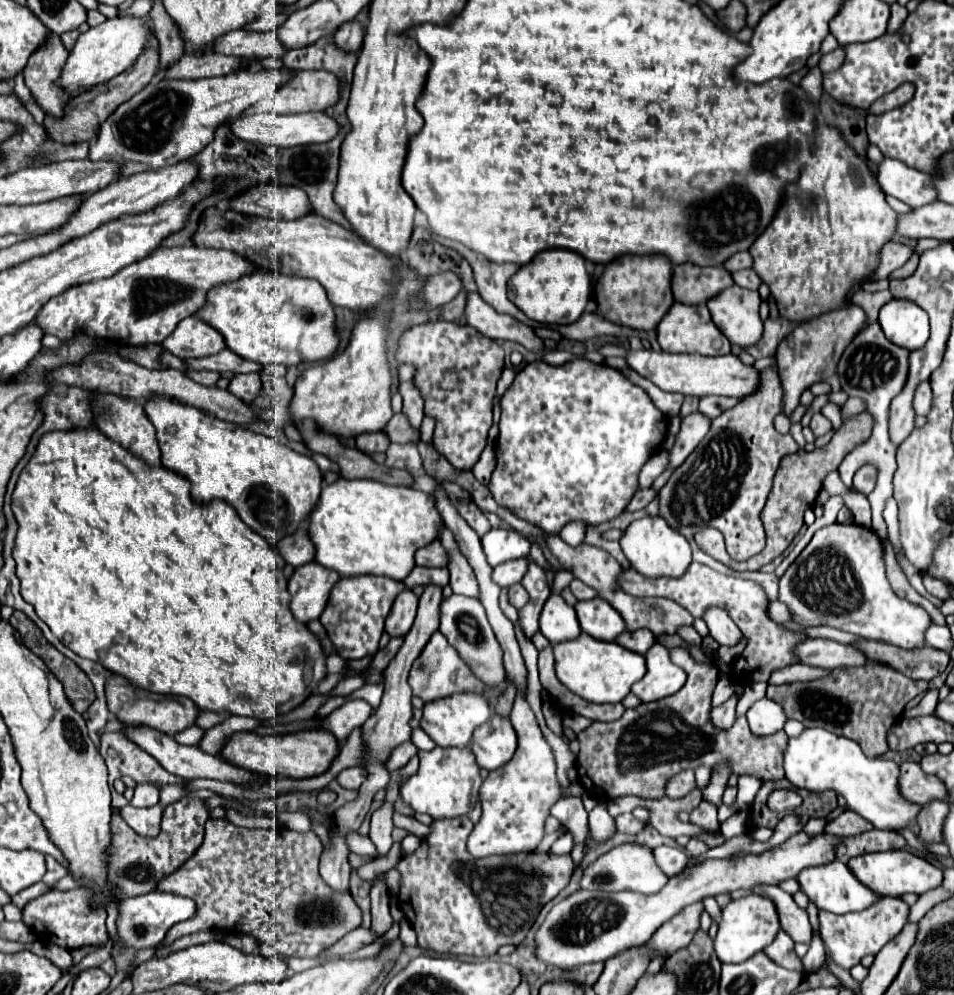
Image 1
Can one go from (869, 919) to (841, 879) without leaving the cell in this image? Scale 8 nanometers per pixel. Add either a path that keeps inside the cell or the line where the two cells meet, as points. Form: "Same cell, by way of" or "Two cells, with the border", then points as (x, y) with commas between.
Two cells, with the border (819, 909), (832, 912), (832, 914), (846, 915), (870, 909), (870, 906), (874, 906), (874, 904), (882, 901), (883, 897)

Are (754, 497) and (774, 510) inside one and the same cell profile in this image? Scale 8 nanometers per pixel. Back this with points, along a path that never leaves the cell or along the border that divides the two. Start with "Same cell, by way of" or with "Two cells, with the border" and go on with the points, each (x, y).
Two cells, with the border (764, 549), (765, 530), (760, 520), (760, 514), (762, 508), (766, 505), (766, 500), (772, 489), (773, 479), (779, 466)

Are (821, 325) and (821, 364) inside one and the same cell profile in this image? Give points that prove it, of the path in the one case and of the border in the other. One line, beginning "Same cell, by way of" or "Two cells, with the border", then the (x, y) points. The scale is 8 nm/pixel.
Same cell, by way of (822, 345)

